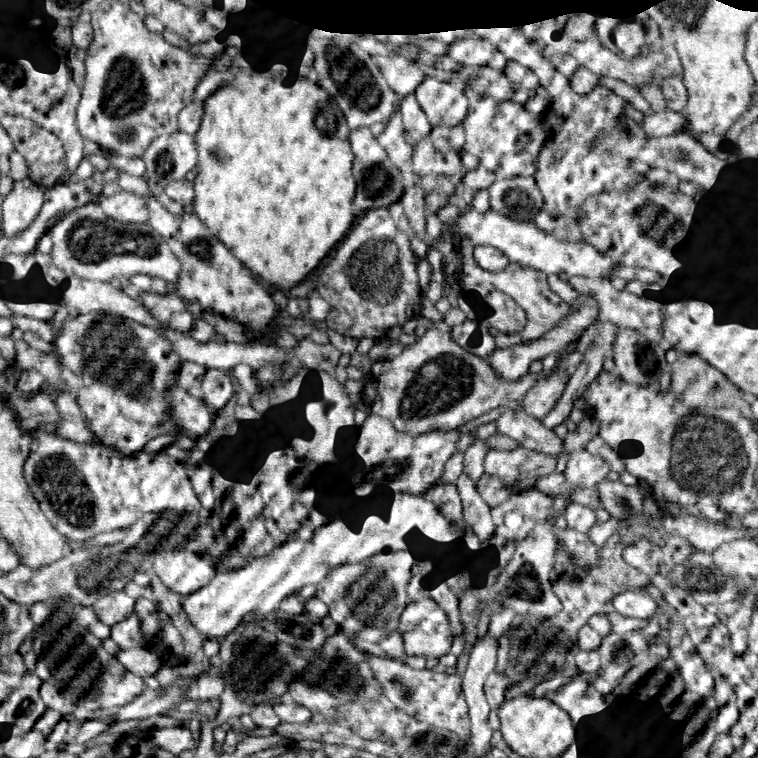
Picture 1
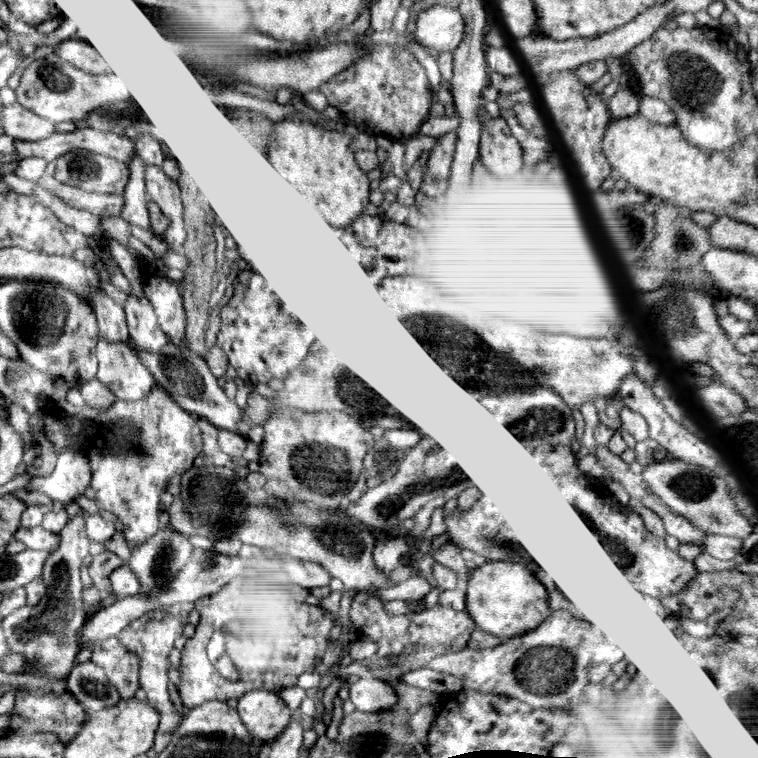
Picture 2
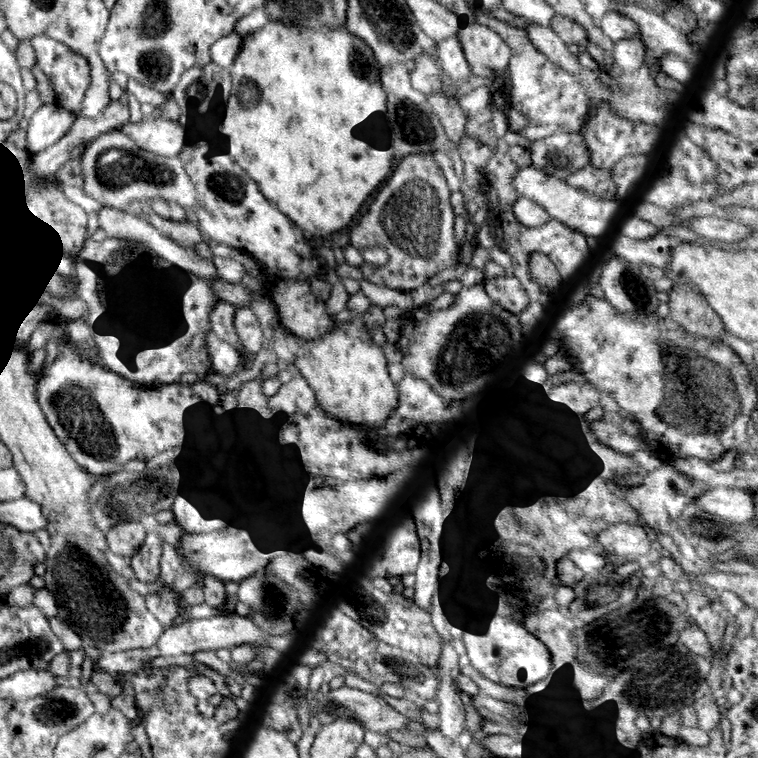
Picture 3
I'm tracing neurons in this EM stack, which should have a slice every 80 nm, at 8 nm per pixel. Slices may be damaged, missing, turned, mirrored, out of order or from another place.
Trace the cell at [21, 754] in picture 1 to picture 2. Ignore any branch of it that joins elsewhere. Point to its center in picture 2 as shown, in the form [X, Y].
[7, 572]

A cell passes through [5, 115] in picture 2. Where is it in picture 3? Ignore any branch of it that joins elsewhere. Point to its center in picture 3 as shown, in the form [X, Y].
[115, 223]

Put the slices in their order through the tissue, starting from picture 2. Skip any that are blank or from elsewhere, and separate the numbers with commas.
2, 1, 3

